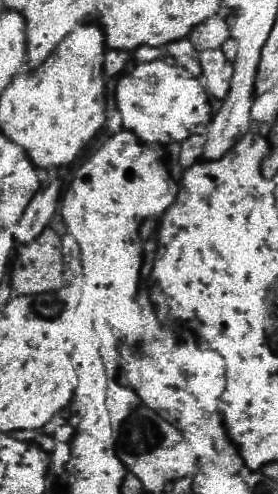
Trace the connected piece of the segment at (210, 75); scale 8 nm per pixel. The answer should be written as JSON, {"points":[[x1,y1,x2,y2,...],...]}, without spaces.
{"points":[[205,50,199,54,199,80,205,90,223,100,229,92,229,78,233,74,233,64,223,56,221,50]]}

